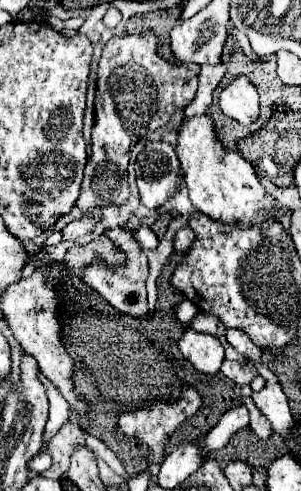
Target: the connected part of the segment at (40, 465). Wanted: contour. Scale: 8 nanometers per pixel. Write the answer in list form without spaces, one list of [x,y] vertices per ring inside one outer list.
[[[39,452],[37,456],[33,456],[31,460],[29,460],[29,464],[27,464],[31,470],[35,470],[35,472],[45,472],[49,466],[51,466],[51,456],[49,454],[45,454],[45,452]]]

